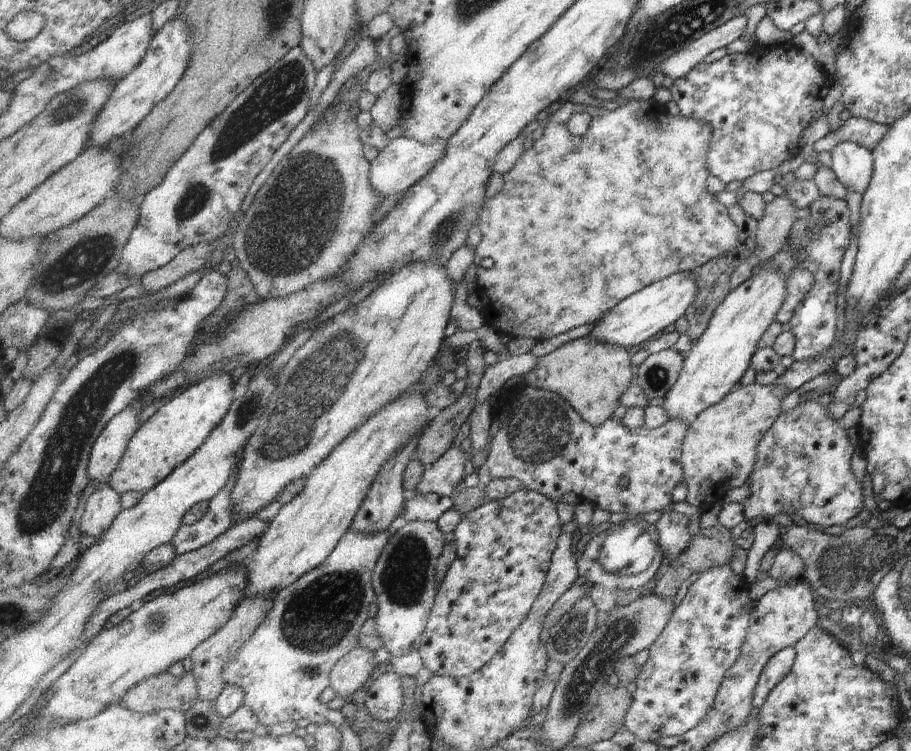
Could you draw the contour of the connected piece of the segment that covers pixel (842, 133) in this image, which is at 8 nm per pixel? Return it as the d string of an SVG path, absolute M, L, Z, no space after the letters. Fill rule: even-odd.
M850 117L834 132L828 132L813 145L813 152L829 151L839 142L853 142L871 151L889 128L869 122L861 117Z

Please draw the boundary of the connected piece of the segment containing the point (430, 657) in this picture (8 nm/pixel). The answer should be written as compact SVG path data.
M530 489L519 490L501 500L489 501L480 508L465 514L454 533L455 544L457 546L456 560L451 564L444 582L440 586L434 611L431 612L431 617L427 624L427 631L423 634L421 647L417 651L423 660L424 667L435 676L459 679L479 672L487 664L490 664L491 660L494 660L495 656L506 647L507 642L518 631L519 626L525 622L527 612L530 612L531 608L534 608L535 602L537 602L539 595L542 594L543 586L547 582L548 572L550 571L552 559L555 550L558 548L558 541L562 536L563 529L562 521L559 520L557 502L550 500L549 497L544 496L542 493L531 491Z

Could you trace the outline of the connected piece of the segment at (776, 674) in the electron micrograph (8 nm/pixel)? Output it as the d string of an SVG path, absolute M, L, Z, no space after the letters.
M789 646L779 650L779 652L773 654L767 660L767 664L763 666L763 670L759 674L753 692L753 710L757 711L763 705L763 702L772 692L773 688L789 674L796 654L795 646Z

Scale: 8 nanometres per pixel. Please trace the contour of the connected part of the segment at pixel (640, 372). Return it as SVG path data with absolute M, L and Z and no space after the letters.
M666 349L648 356L637 368L635 383L643 388L648 399L665 399L679 380L685 355Z

